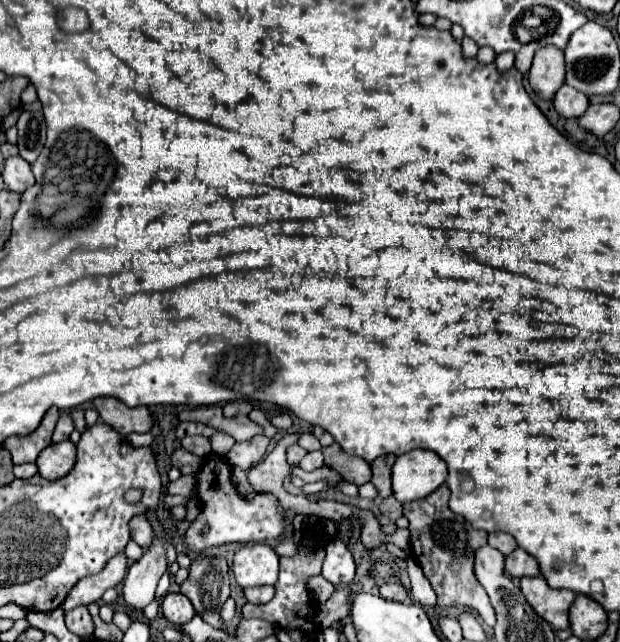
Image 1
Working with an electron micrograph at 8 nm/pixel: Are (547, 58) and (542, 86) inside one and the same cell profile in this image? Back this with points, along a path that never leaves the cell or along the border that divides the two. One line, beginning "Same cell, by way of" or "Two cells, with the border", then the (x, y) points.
Same cell, by way of (552, 72), (543, 86)

